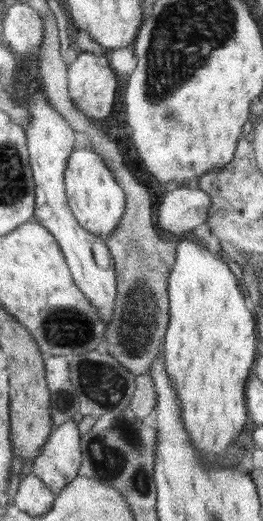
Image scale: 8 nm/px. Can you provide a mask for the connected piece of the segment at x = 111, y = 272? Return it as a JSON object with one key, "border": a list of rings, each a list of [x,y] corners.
{"border":[[[33,82],[29,84],[30,94],[28,95],[29,124],[26,129],[24,128],[35,184],[35,211],[32,220],[45,226],[56,239],[76,286],[80,292],[84,292],[86,298],[90,300],[90,304],[95,306],[99,317],[108,325],[114,312],[116,300],[116,270],[114,270],[112,261],[106,270],[96,264],[92,243],[100,241],[102,238],[88,232],[78,224],[70,210],[65,194],[64,173],[68,157],[74,150],[75,131],[68,125],[66,119],[53,109],[48,97],[41,91],[42,83],[37,89],[32,89],[32,84]]]}

